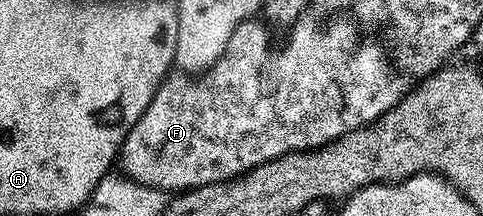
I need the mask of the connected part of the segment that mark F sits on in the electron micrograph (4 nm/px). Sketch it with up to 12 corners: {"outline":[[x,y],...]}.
{"outline":[[346,16],[242,21],[168,76],[122,172],[186,191],[322,149],[403,100]]}

